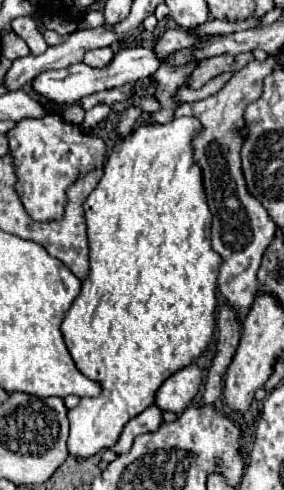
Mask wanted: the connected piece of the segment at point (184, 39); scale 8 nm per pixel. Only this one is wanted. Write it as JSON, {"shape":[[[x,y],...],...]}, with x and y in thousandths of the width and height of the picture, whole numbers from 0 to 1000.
{"shape":[[[592,59],[542,92],[542,104],[556,104],[563,120],[585,120],[585,112],[606,112],[613,104],[641,96],[676,96],[683,88],[704,88],[711,80],[732,80],[732,76],[669,76],[669,67],[648,59]]]}

